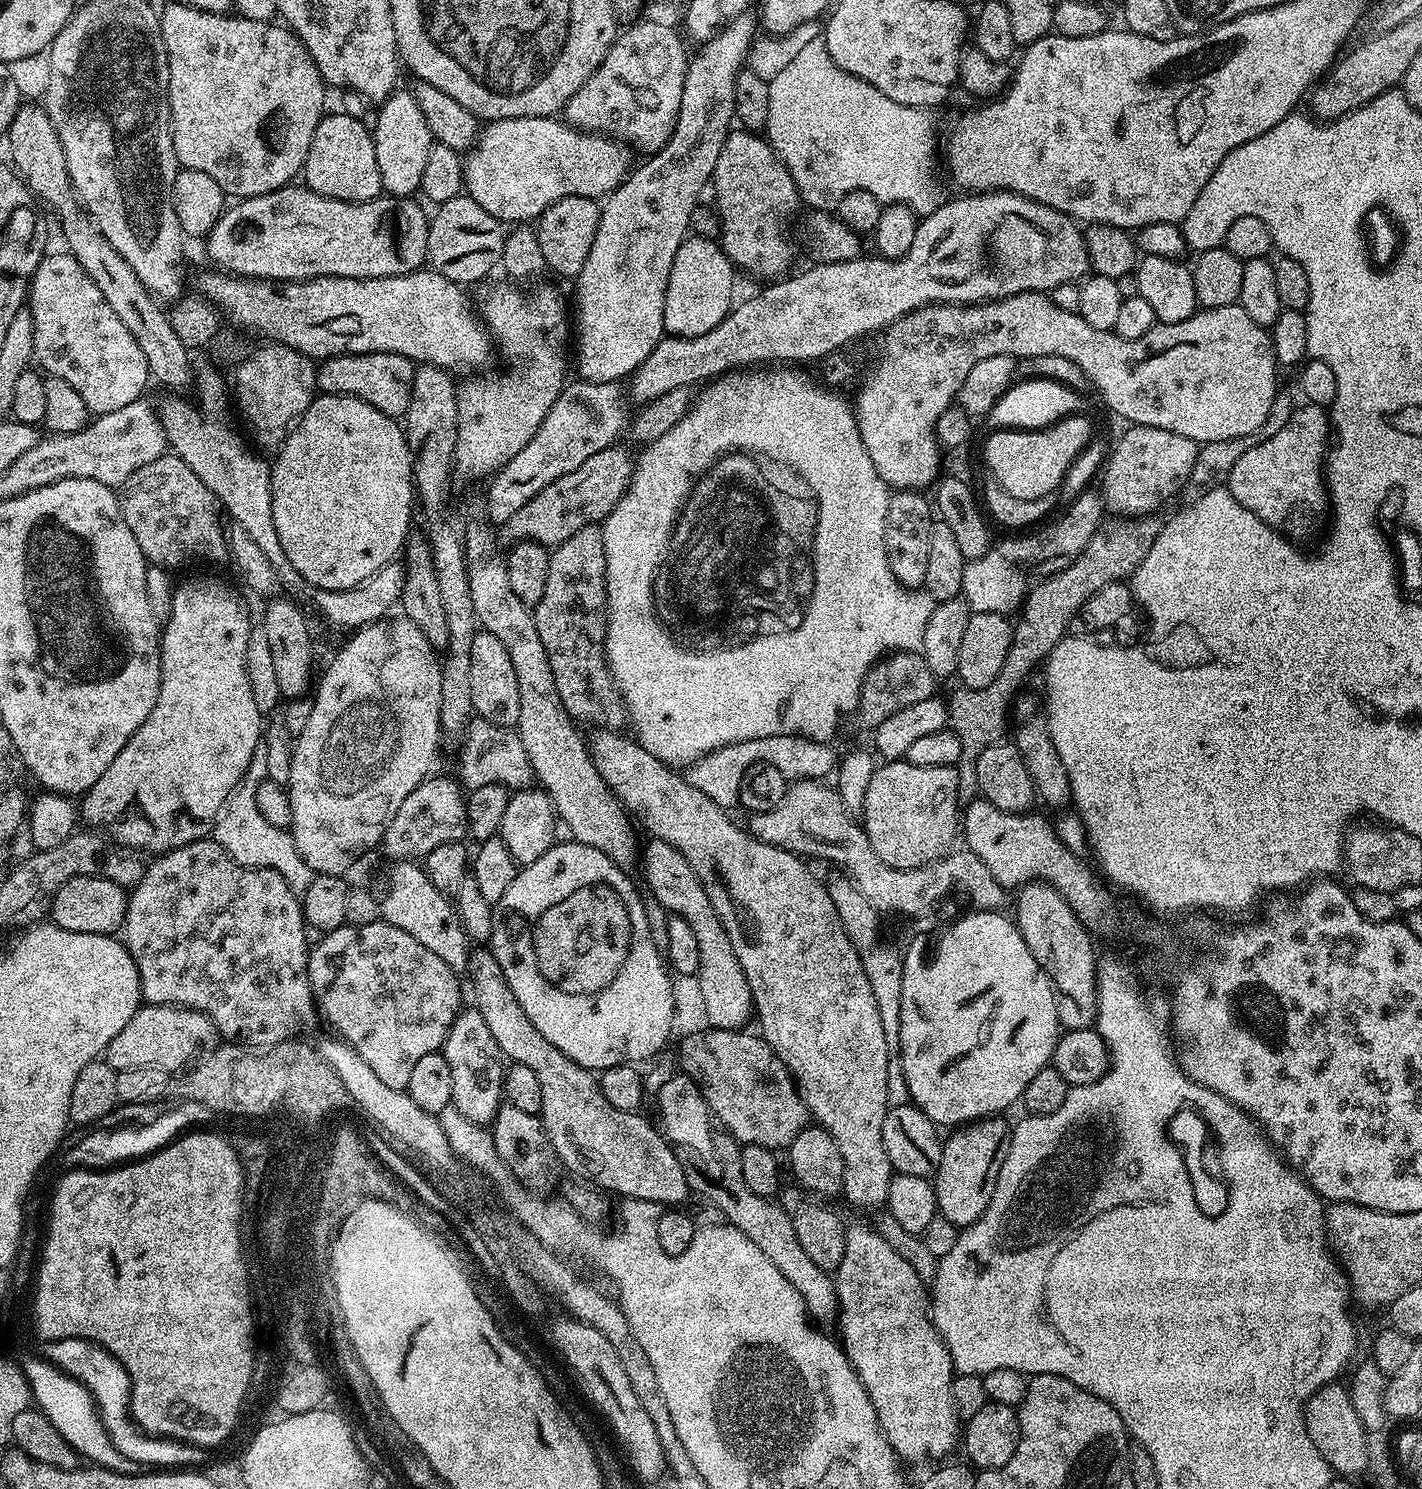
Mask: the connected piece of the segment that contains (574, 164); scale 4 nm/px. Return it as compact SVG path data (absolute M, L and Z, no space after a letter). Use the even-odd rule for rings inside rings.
M523 116L522 118L506 118L505 120L494 120L483 125L482 131L477 139L476 145L472 147L472 151L467 153L464 161L464 187L467 195L474 198L474 202L478 202L478 206L482 206L482 210L486 210L486 214L494 214L494 218L498 218L501 222L532 222L541 216L554 202L558 202L567 196L590 196L593 198L607 197L621 182L623 182L630 171L630 163L628 164L629 149L625 147L621 141L594 132L582 132L579 128L572 127L571 124L560 118L550 116Z

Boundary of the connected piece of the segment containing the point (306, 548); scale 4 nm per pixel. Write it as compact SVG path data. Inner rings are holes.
M320 394L313 399L308 409L301 414L294 424L284 443L275 453L276 461L271 461L272 470L272 513L274 526L278 529L278 538L282 542L282 550L286 550L286 558L294 565L294 570L306 578L312 588L325 588L341 592L347 588L357 588L366 578L370 578L380 568L393 563L396 555L401 555L406 541L409 539L408 527L412 524L412 508L414 512L414 481L412 478L412 455L408 449L408 437L404 429L393 417L382 414L374 406L367 404L356 396L330 396Z

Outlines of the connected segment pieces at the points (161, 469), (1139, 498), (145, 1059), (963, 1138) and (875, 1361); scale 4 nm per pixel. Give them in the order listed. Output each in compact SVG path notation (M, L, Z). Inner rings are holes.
M165 454L154 462L134 470L130 478L119 489L120 513L124 515L126 526L130 526L130 534L138 538L138 546L142 550L149 565L165 570L180 568L191 560L225 560L229 559L228 542L225 533L220 533L220 524L216 521L218 501L212 493L190 470L190 466L175 454Z
M1154 426L1125 427L1120 441L1111 445L1107 453L1106 463L1102 468L1104 476L1104 488L1102 487L1102 499L1105 509L1109 513L1118 516L1150 516L1159 513L1160 507L1187 485L1190 474L1196 465L1196 459L1201 450L1201 445L1194 443L1190 438L1182 438L1182 434L1170 434L1170 430L1158 430Z
M145 1003L134 1014L134 1018L130 1018L130 1022L126 1022L126 1026L122 1026L118 1034L114 1034L108 1046L106 1059L109 1066L117 1072L159 1068L161 1073L176 1074L193 1063L192 1055L211 1036L214 1036L212 1019L204 1012L193 1008L179 1008L176 1004Z
M989 1118L962 1126L949 1136L952 1137L943 1141L942 1158L934 1177L936 1206L946 1222L963 1230L978 1222L986 1206L990 1206L998 1170L1002 1170L1002 1162L1006 1158L1010 1124L1004 1118Z
M856 1224L846 1231L846 1254L834 1273L836 1302L838 1305L839 1343L848 1355L852 1368L858 1374L862 1386L868 1392L876 1411L880 1431L890 1442L893 1452L901 1461L924 1464L927 1460L940 1462L952 1451L957 1451L962 1440L962 1421L956 1413L952 1393L954 1369L944 1339L932 1325L930 1296L925 1281L914 1274L906 1258L893 1250L871 1227Z

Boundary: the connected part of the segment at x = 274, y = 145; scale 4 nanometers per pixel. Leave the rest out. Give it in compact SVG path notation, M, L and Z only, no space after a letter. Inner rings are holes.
M187 2L180 4L168 4L158 12L160 18L160 33L162 42L166 46L168 55L168 69L170 70L170 82L168 83L168 109L172 112L172 145L176 155L176 163L181 169L193 168L202 170L202 174L210 174L218 186L222 186L225 194L232 198L247 198L249 196L261 196L267 192L273 192L279 188L291 185L292 180L301 175L304 163L310 150L310 142L314 138L314 130L320 125L325 115L324 91L326 85L320 76L318 66L312 60L312 56L295 32L289 30L283 23L269 21L252 21L239 14L221 14L207 12L206 10L194 10Z

